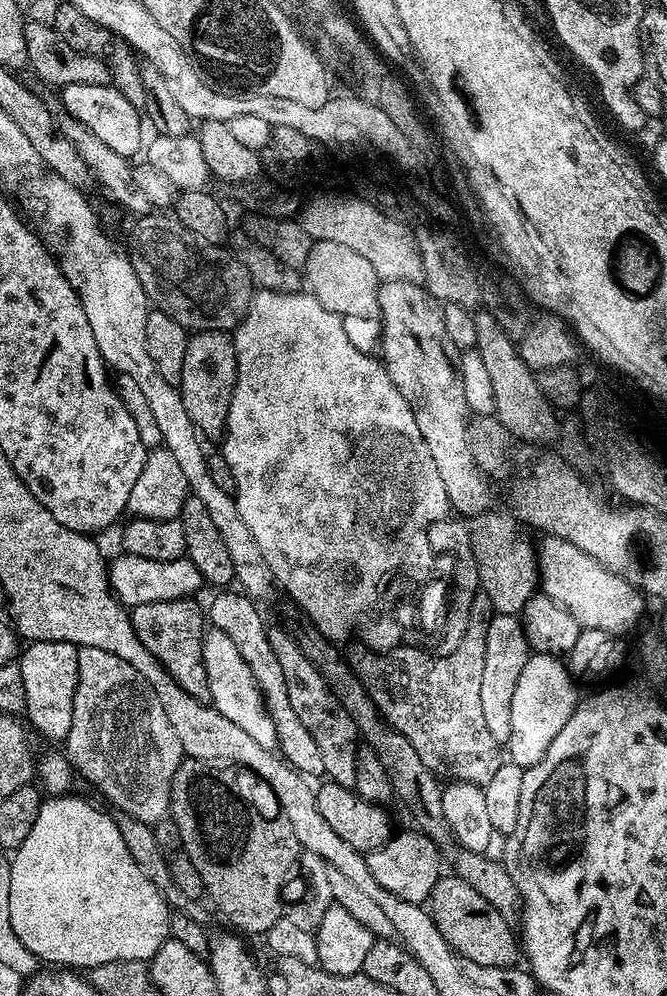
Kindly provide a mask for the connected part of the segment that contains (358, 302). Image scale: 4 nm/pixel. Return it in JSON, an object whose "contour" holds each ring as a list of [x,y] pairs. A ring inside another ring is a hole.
{"contour":[[[325,240],[315,241],[310,254],[306,254],[302,280],[310,295],[318,298],[318,302],[322,302],[326,310],[342,317],[349,315],[380,319],[378,306],[378,290],[382,283],[380,276],[374,270],[374,266],[370,266],[367,258],[362,258],[362,254],[350,250],[350,246]]]}

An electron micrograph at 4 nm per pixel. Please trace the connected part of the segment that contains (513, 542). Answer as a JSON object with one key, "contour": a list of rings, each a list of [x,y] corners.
{"contour":[[[490,510],[473,519],[469,534],[478,566],[480,587],[490,598],[493,609],[500,613],[519,615],[538,588],[535,547],[527,536],[529,533],[509,513],[500,514]]]}

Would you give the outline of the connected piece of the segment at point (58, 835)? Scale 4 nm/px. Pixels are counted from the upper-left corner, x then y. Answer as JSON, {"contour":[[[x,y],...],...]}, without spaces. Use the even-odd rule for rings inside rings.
{"contour":[[[65,794],[45,799],[38,810],[38,816],[31,827],[30,834],[22,842],[19,849],[13,851],[10,856],[10,926],[14,926],[14,934],[18,934],[18,942],[30,950],[30,954],[36,956],[37,961],[48,966],[63,966],[68,970],[91,970],[99,964],[106,962],[118,962],[119,960],[143,960],[151,961],[153,954],[169,939],[168,918],[170,909],[168,903],[158,894],[154,882],[138,870],[138,862],[126,850],[126,842],[120,833],[119,823],[111,820],[100,808],[95,808],[88,800],[79,800],[76,794]]]}

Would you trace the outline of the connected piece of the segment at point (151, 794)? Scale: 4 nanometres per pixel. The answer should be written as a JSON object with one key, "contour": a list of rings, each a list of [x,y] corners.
{"contour":[[[78,648],[78,686],[76,687],[73,700],[72,725],[70,726],[68,739],[63,741],[62,748],[68,760],[72,763],[73,769],[79,775],[81,772],[117,808],[117,813],[134,818],[143,824],[151,825],[157,824],[159,820],[165,819],[169,815],[168,799],[170,798],[170,786],[174,778],[174,770],[178,770],[180,761],[185,759],[182,742],[178,742],[178,734],[174,734],[174,726],[170,726],[170,722],[166,718],[166,710],[162,710],[162,702],[158,702],[158,698],[154,694],[152,687],[141,678],[138,670],[134,670],[134,666],[130,666],[130,662],[126,662],[106,650]]]}

